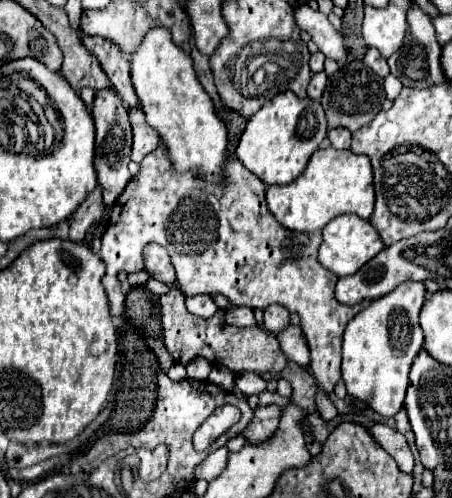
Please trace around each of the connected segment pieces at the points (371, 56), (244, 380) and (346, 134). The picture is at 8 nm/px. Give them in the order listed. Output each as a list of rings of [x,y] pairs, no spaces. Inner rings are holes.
[[[369,48],[363,62],[381,78],[387,78],[389,76],[389,66],[387,66],[387,60],[375,50],[375,48]]]
[[[241,372],[237,374],[237,388],[241,390],[243,396],[251,396],[251,394],[261,394],[267,387],[267,381],[259,374],[253,372]]]
[[[333,128],[333,130],[329,130],[329,140],[331,140],[333,148],[347,150],[351,146],[351,132],[347,128]]]

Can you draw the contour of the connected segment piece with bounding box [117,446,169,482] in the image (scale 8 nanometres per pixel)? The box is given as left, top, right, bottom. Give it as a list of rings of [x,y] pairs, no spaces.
[[[157,446],[155,450],[125,450],[117,456],[125,456],[129,452],[137,452],[139,457],[138,476],[144,482],[156,480],[166,470],[169,448]]]

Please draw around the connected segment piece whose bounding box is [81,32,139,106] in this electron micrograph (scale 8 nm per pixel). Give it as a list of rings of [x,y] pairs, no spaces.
[[[81,32],[81,42],[85,44],[85,48],[97,56],[103,72],[107,74],[107,78],[111,80],[115,92],[121,96],[121,100],[129,106],[137,106],[137,94],[133,90],[131,84],[131,76],[129,76],[129,60],[125,58],[125,54],[117,48],[117,44],[113,44],[111,40],[99,38],[99,36],[89,36],[85,32]]]

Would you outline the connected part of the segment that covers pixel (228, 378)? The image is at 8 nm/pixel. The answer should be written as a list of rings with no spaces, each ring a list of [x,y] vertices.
[[[213,368],[209,374],[209,382],[221,386],[223,390],[231,390],[231,386],[235,384],[235,374],[227,368]]]

